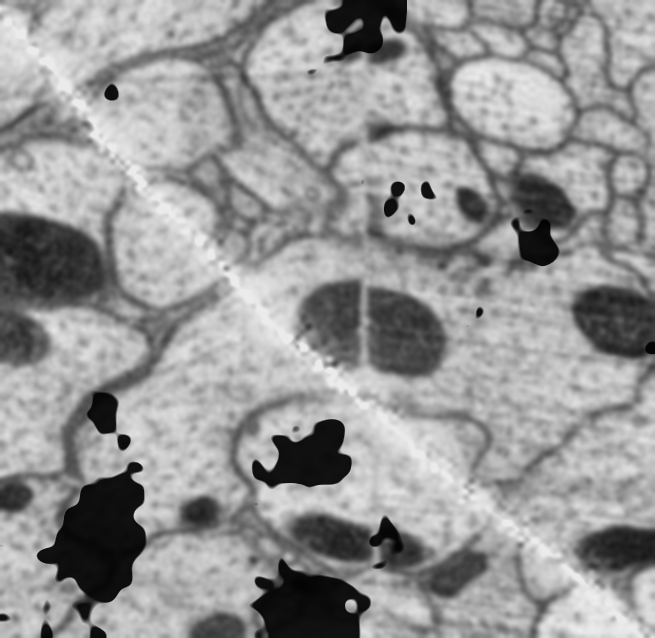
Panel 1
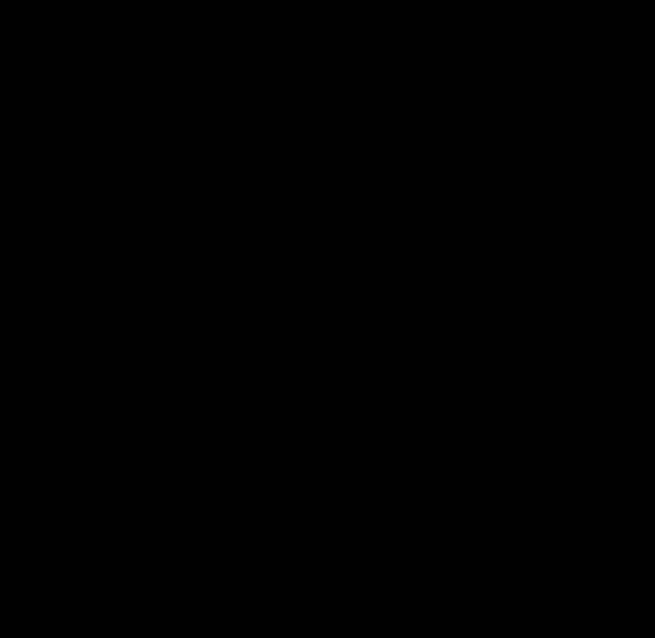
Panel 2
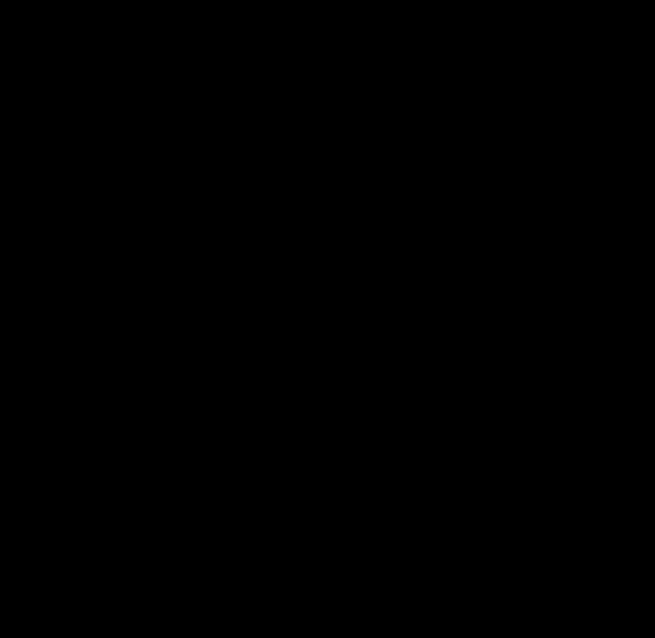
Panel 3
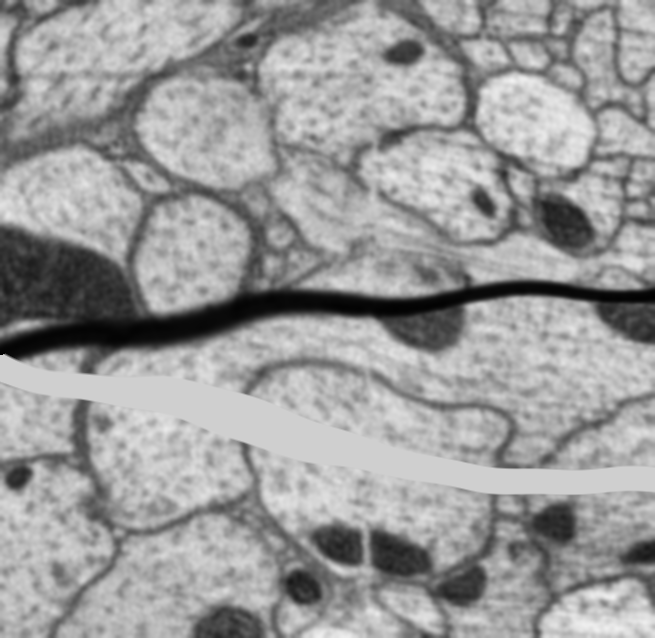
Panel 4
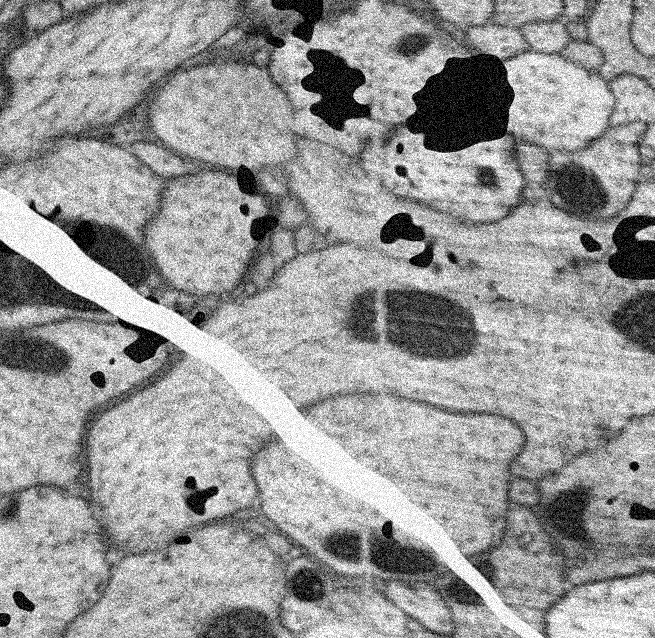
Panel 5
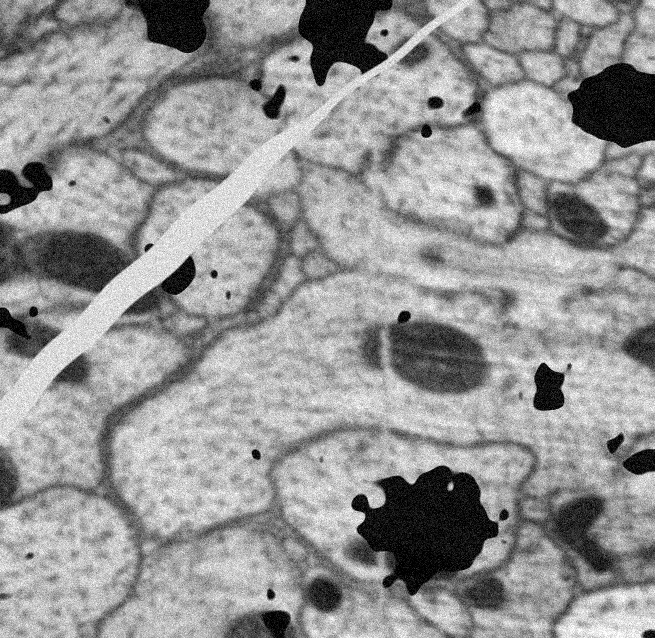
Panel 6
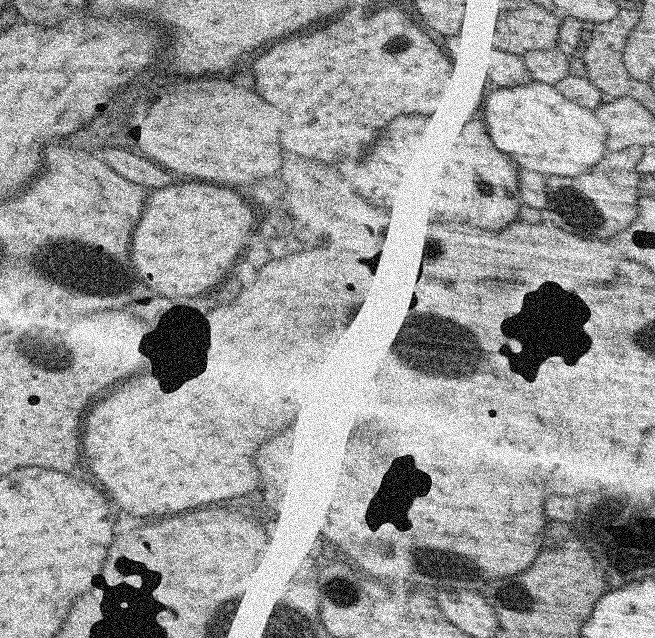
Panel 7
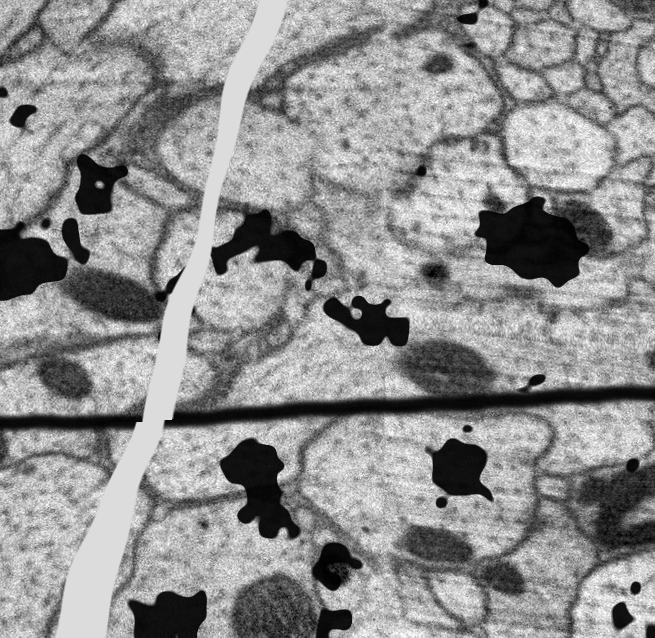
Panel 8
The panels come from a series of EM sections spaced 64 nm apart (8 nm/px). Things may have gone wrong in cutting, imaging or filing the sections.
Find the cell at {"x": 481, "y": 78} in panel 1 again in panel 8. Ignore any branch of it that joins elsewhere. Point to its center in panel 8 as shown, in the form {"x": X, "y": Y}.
{"x": 555, "y": 147}

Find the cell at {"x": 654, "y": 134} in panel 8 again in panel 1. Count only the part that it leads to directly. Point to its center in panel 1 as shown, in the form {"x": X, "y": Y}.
{"x": 602, "y": 126}

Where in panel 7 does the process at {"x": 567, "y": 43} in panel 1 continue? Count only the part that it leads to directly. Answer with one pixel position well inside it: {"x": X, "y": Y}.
{"x": 604, "y": 57}

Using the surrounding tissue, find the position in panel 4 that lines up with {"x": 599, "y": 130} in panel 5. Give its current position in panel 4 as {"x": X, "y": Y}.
{"x": 586, "y": 162}

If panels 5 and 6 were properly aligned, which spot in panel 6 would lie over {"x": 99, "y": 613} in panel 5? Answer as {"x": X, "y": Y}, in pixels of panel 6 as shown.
{"x": 128, "y": 608}

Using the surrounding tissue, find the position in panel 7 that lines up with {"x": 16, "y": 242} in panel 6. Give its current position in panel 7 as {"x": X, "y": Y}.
{"x": 1, "y": 244}

